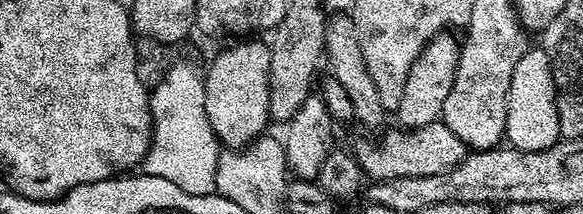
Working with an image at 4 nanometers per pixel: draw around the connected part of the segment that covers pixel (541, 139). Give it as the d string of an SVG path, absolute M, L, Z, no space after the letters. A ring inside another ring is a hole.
M529 47L520 56L510 79L510 91L506 103L506 141L511 148L522 151L542 151L561 140L556 102L556 80L546 51Z

